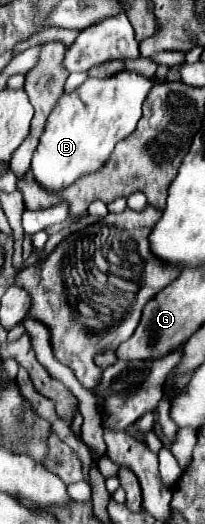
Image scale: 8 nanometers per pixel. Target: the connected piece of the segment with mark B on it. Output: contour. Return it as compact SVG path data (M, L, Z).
M119 71L111 77L89 77L73 93L63 93L59 105L53 107L45 133L33 155L31 171L47 191L61 191L87 171L97 171L105 165L115 145L135 131L141 119L141 105L147 99L153 83L137 71Z

